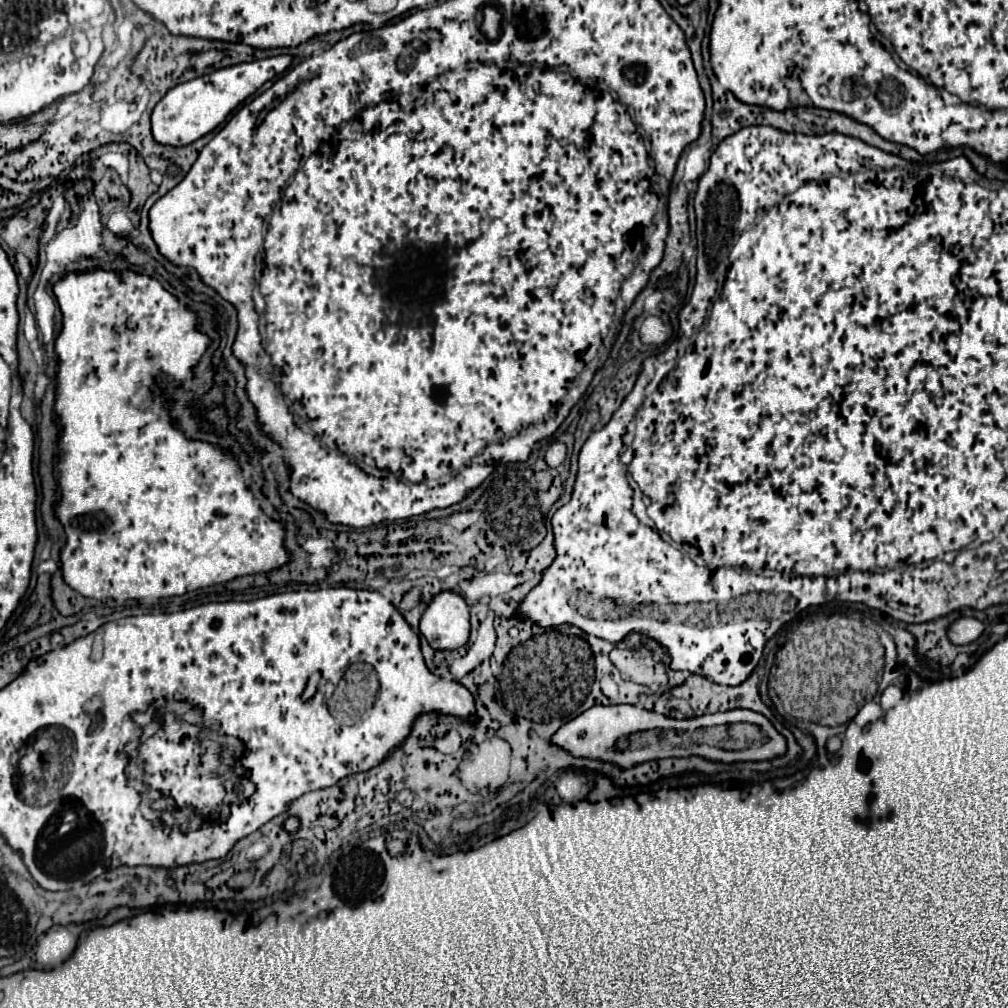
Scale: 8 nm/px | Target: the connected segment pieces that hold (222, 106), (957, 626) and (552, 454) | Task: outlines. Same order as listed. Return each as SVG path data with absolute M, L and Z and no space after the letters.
M289 55L267 57L253 63L239 63L233 67L217 69L207 75L195 77L191 81L179 83L167 91L167 95L155 105L151 113L153 137L163 145L189 145L199 137L211 133L217 125L225 121L225 117L247 97L251 97L263 83L283 73L291 63Z
M959 617L947 627L947 637L955 645L967 645L975 641L983 631L983 623L975 617Z
M555 441L555 443L549 445L549 449L547 449L547 453L545 453L545 463L547 463L549 467L559 467L559 465L565 461L565 453L567 453L565 443Z

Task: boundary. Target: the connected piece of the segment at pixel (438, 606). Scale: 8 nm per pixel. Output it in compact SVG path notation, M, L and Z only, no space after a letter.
M455 591L433 595L419 629L433 649L449 651L465 645L469 639L469 607L465 599Z

